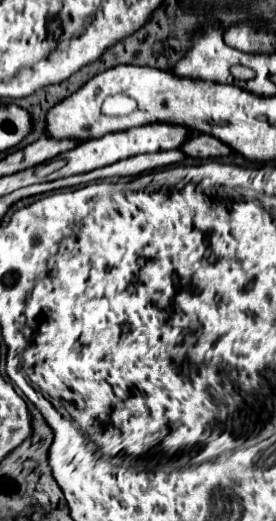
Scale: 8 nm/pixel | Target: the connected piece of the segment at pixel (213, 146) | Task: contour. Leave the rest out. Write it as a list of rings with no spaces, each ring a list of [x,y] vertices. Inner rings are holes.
[[[196,132],[196,140],[188,140],[182,152],[190,158],[224,158],[224,156],[230,156],[232,150],[218,138]]]

